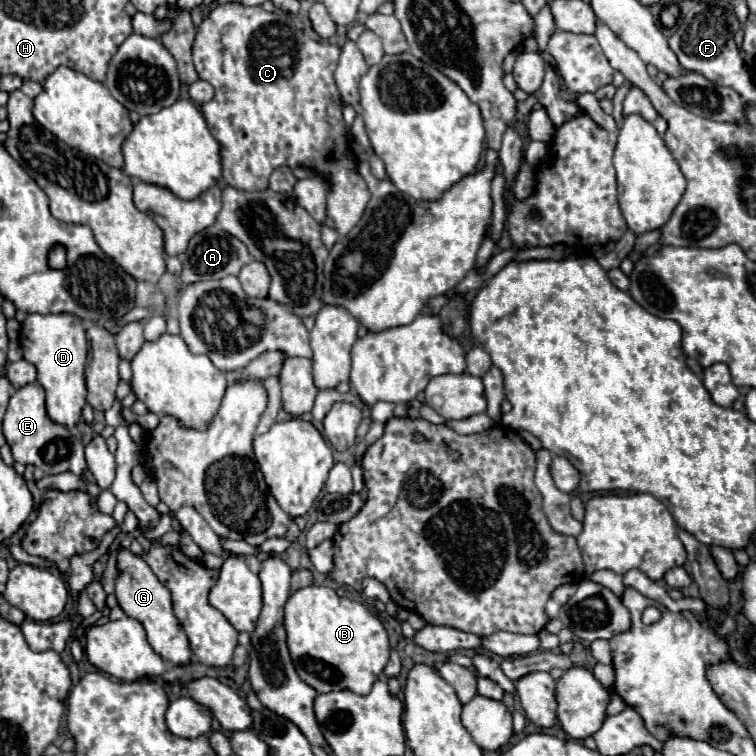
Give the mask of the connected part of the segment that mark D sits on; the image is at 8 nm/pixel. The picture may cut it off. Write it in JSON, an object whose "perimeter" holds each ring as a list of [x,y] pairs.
{"perimeter":[[[28,314],[22,322],[20,344],[24,360],[32,362],[38,370],[38,382],[46,390],[46,410],[54,422],[72,428],[80,420],[82,406],[86,404],[86,360],[88,340],[82,318],[74,314]]]}

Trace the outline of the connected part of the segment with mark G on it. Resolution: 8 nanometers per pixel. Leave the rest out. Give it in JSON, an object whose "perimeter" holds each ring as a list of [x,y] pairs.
{"perimeter":[[[120,550],[118,554],[118,570],[120,576],[116,578],[116,600],[120,608],[130,616],[142,622],[146,634],[148,634],[148,644],[156,654],[160,654],[164,660],[170,660],[176,666],[186,666],[192,658],[192,650],[188,644],[188,638],[182,630],[180,620],[174,614],[172,608],[172,594],[166,586],[160,584],[160,580],[152,574],[148,564],[140,558],[134,556],[130,550]]]}

